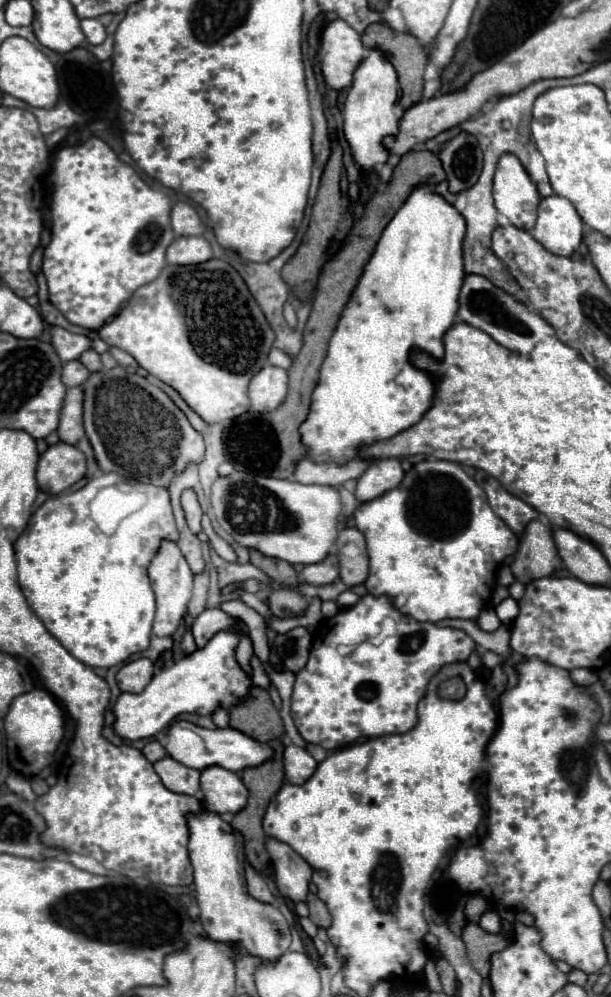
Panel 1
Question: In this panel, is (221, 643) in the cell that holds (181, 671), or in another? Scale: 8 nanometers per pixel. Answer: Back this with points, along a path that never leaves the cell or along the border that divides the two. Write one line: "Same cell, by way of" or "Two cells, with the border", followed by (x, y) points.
Same cell, by way of (204, 667)

